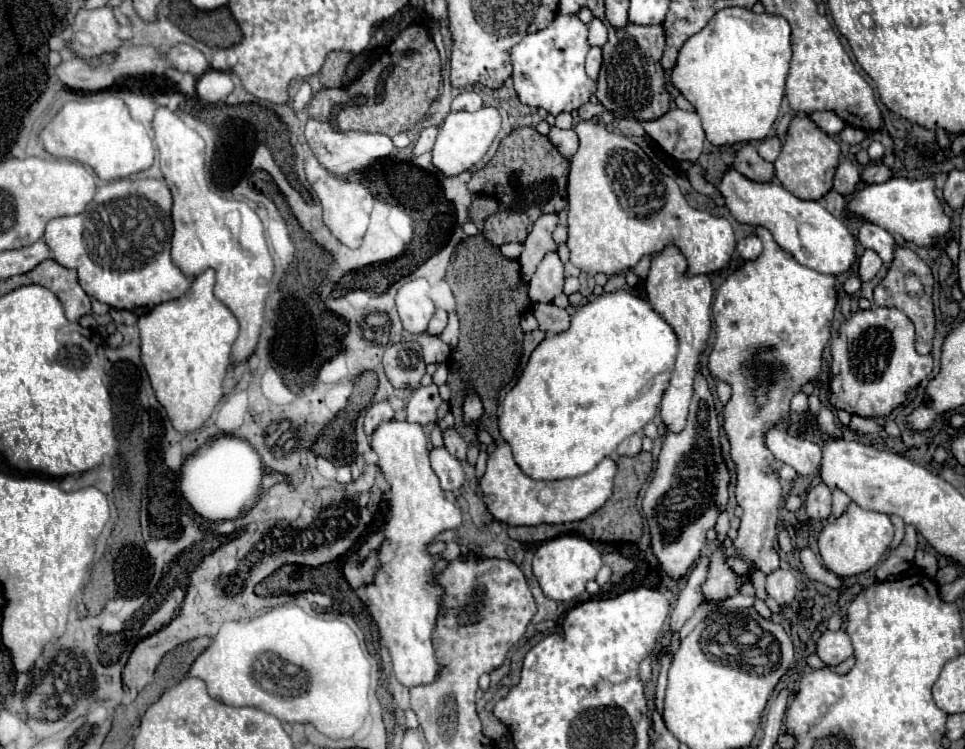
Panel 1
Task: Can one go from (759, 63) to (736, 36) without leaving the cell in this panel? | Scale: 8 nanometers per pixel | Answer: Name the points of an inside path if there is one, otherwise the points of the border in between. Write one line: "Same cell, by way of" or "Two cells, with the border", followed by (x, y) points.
Same cell, by way of (753, 67)

